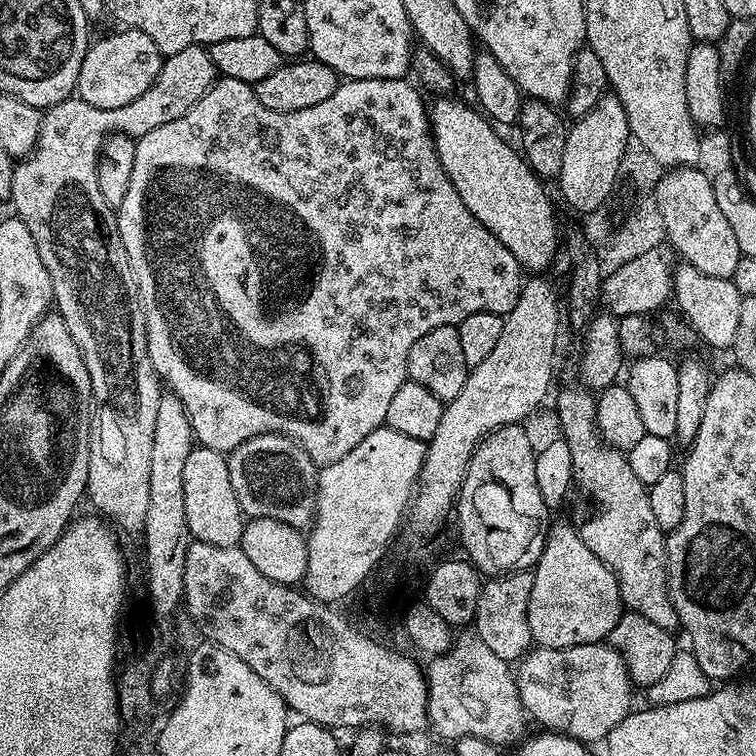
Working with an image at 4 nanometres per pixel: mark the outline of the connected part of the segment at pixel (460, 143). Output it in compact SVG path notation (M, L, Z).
M436 98L438 100L430 104L428 113L429 122L432 127L434 146L437 150L438 162L442 164L442 169L453 183L454 189L458 192L458 198L514 254L514 258L520 263L521 269L530 271L532 274L540 274L543 268L548 268L552 264L552 259L556 256L556 246L558 250L558 228L556 232L556 216L552 213L552 204L548 201L548 192L542 180L524 156L515 148L512 149L502 137L491 120L483 112L477 110L471 103L463 104L460 100L446 100L450 98Z

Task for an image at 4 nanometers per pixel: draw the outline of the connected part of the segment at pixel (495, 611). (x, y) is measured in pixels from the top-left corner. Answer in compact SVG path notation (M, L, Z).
M531 571L510 572L507 576L494 576L485 579L480 585L478 610L474 621L475 635L490 646L493 654L509 662L521 659L533 647L530 634L530 590L534 590L534 578Z

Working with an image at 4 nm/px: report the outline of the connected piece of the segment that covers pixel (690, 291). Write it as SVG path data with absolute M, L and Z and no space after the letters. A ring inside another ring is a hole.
M680 262L672 273L672 294L674 304L680 307L679 315L695 335L697 332L712 348L731 349L735 345L738 318L742 314L742 298L732 279L714 278L710 274L702 274L702 270L694 270L694 266Z

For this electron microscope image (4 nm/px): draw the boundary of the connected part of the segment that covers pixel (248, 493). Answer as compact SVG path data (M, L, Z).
M258 434L227 453L227 457L230 482L234 485L234 494L238 494L238 506L242 506L245 517L276 518L301 530L307 529L316 519L318 466L295 440L282 434Z

